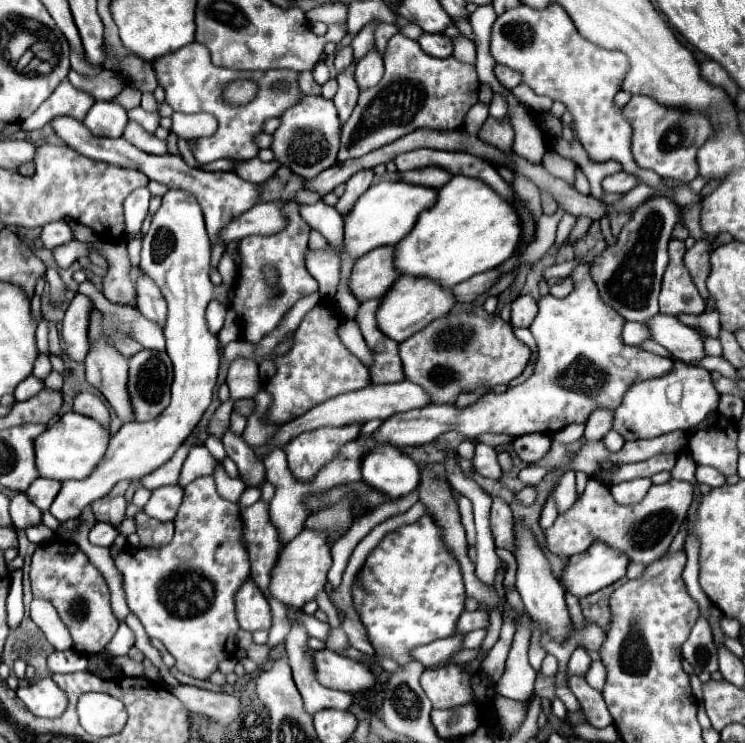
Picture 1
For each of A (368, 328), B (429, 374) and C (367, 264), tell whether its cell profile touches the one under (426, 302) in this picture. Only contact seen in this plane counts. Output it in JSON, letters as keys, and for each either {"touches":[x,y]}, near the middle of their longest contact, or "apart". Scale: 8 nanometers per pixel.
{"A":{"touches":[380,328]},"B":{"touches":[424,326]},"C":{"touches":[390,288]}}

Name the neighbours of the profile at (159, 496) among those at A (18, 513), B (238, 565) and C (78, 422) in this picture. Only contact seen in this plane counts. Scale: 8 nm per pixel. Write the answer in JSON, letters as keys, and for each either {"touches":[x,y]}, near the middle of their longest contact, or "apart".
{"A":"apart","B":{"touches":[180,504]},"C":"apart"}

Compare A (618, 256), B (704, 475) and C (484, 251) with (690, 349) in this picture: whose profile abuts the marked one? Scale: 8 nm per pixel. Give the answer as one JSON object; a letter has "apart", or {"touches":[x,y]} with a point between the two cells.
{"A":{"touches":[651,317]},"B":"apart","C":"apart"}

